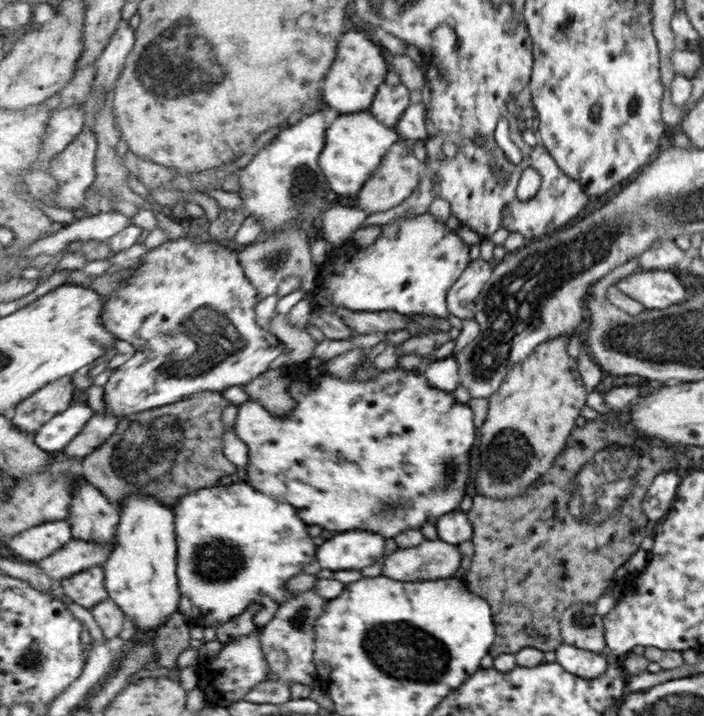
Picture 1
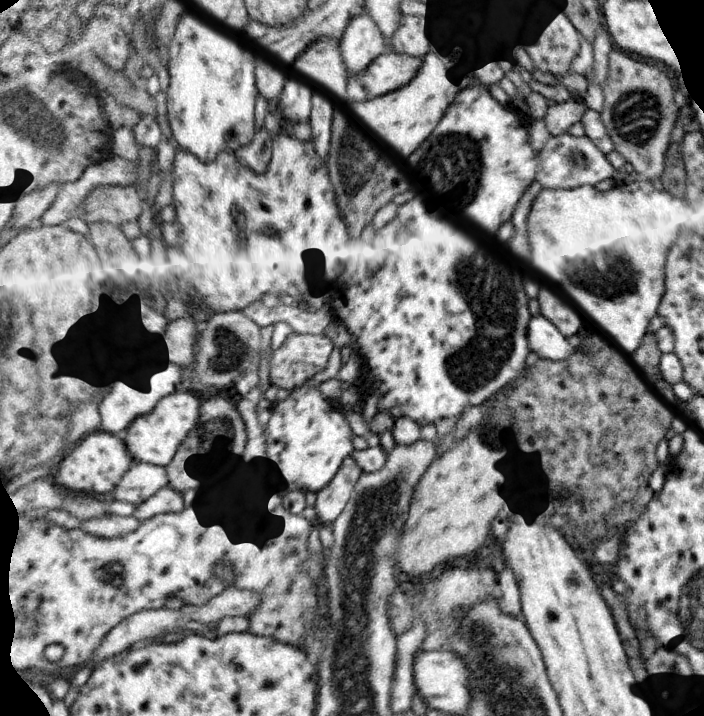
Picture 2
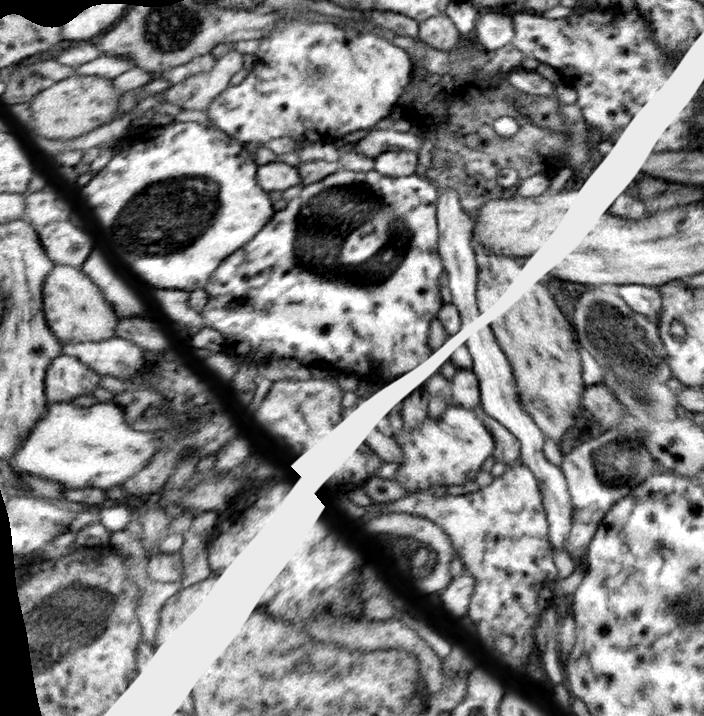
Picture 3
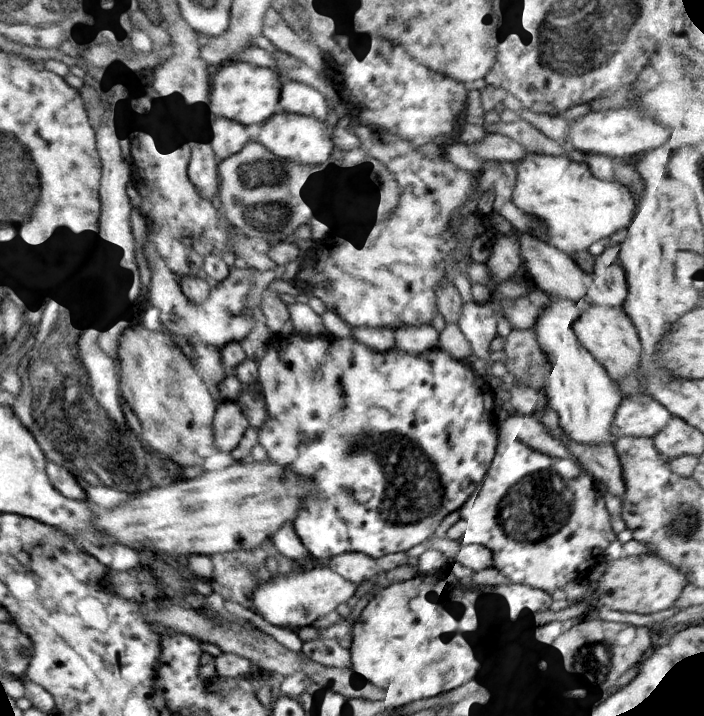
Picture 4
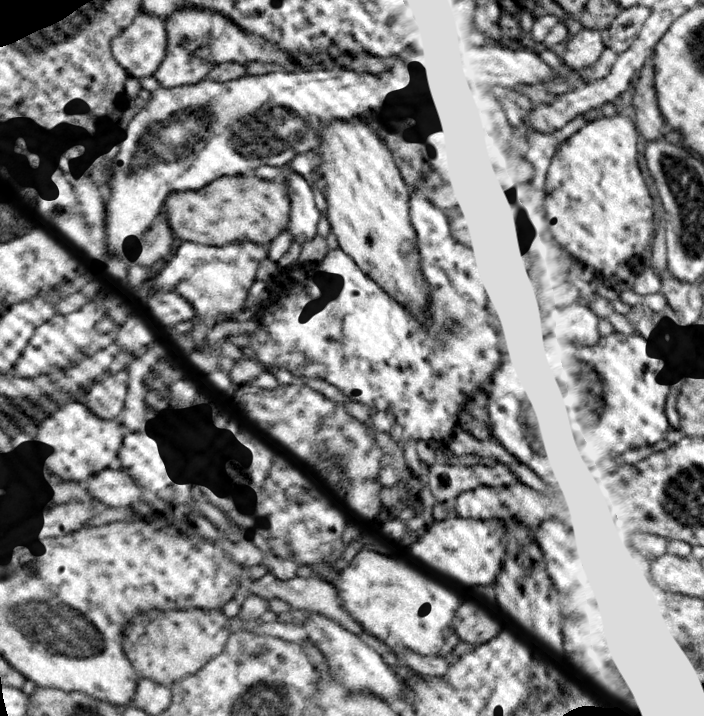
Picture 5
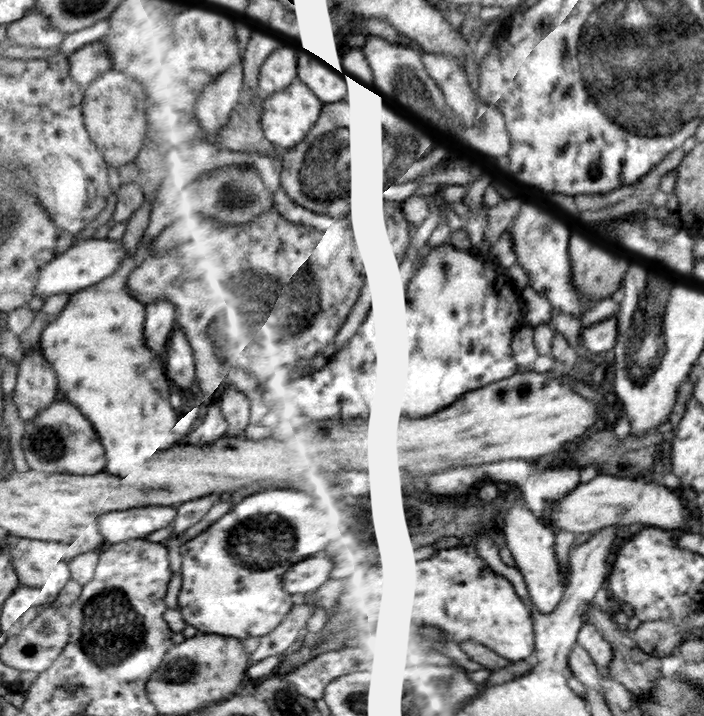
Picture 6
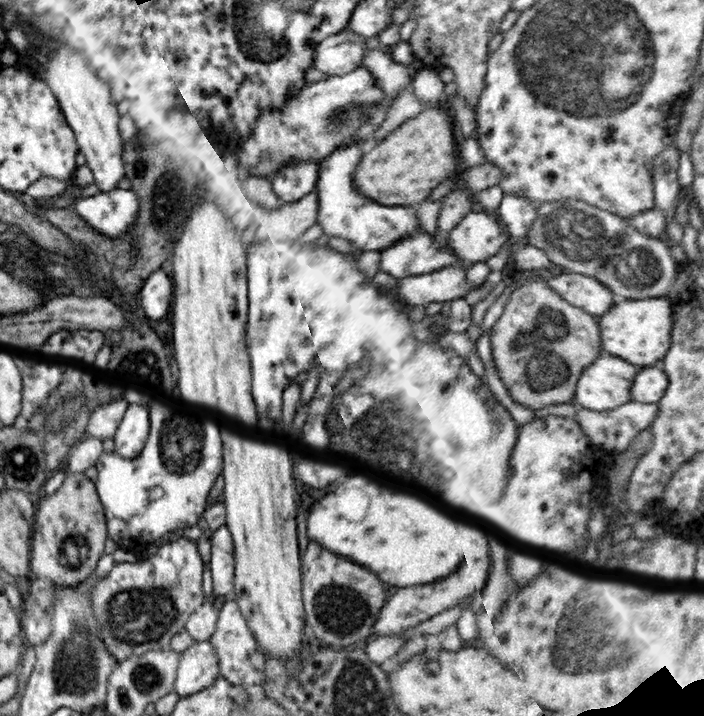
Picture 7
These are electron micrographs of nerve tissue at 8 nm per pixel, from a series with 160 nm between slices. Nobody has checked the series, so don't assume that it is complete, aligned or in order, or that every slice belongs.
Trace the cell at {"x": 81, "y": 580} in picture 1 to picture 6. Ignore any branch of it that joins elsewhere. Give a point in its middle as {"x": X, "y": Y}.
{"x": 39, "y": 564}

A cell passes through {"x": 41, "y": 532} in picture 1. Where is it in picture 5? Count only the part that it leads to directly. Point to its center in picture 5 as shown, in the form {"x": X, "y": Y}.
{"x": 563, "y": 562}

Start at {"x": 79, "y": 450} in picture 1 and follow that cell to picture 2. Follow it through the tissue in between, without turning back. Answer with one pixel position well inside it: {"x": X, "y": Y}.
{"x": 322, "y": 120}

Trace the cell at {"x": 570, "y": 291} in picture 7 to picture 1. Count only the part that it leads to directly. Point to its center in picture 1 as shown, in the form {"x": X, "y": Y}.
{"x": 393, "y": 100}

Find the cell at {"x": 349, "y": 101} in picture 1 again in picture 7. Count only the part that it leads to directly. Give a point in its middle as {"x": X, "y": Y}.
{"x": 637, "y": 330}

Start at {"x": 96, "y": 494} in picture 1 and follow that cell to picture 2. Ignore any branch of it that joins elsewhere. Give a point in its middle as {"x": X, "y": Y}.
{"x": 393, "y": 72}

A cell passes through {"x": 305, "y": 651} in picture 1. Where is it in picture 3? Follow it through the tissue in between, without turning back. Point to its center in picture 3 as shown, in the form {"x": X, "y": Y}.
{"x": 199, "y": 91}

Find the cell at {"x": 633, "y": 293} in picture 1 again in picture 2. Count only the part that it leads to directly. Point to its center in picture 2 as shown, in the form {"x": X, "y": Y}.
{"x": 443, "y": 680}

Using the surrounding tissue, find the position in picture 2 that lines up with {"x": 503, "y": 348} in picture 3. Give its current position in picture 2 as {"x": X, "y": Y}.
{"x": 406, "y": 491}

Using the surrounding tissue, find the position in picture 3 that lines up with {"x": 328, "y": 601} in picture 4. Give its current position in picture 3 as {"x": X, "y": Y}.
{"x": 424, "y": 128}

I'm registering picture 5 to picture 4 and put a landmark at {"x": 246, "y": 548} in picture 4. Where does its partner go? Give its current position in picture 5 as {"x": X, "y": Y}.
{"x": 393, "y": 163}

